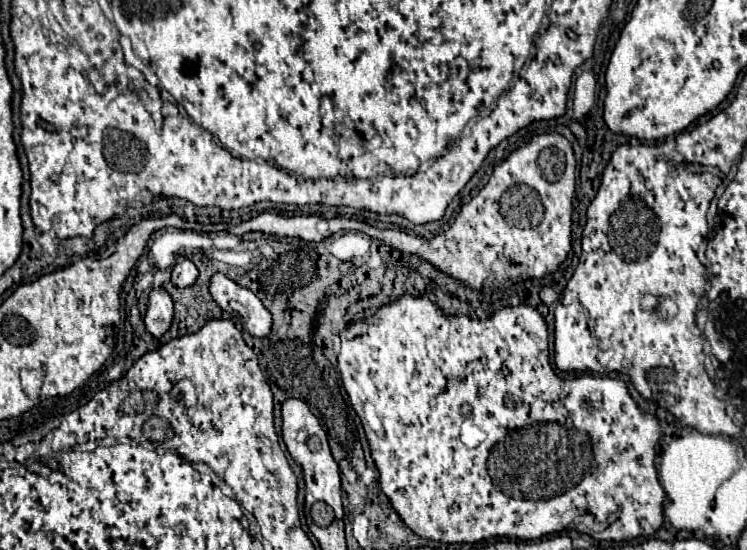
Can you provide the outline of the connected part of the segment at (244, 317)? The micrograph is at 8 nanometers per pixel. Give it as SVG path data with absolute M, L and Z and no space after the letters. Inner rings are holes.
M214 274L210 282L210 294L224 312L240 318L244 330L248 330L250 336L264 338L270 334L272 314L248 288L238 286L224 274Z

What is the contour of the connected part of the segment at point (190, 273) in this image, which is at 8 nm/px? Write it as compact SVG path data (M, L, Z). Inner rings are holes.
M182 260L178 264L174 264L172 268L172 282L178 286L178 288L186 288L186 286L192 286L198 278L198 268L194 266L192 260Z

